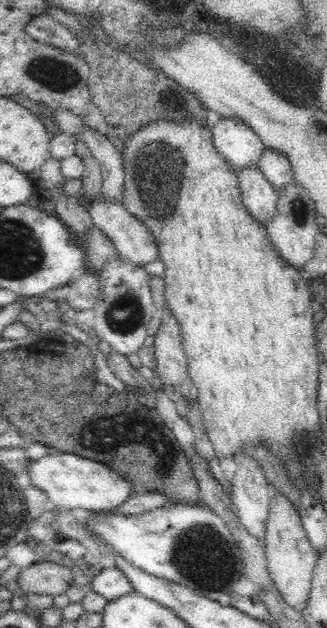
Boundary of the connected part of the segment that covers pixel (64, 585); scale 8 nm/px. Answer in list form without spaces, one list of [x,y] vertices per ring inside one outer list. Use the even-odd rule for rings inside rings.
[[[39,561],[20,570],[18,587],[24,594],[46,594],[54,598],[65,594],[73,585],[73,573],[75,570],[54,561]]]

